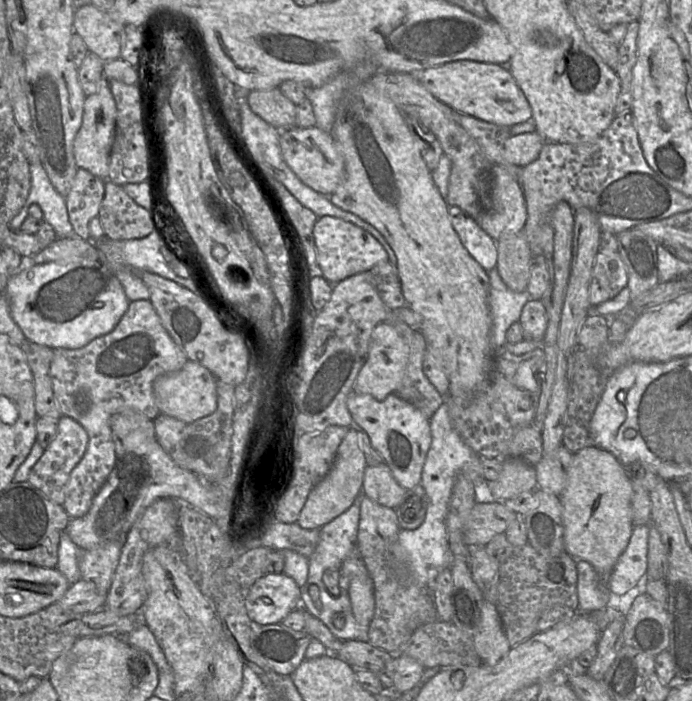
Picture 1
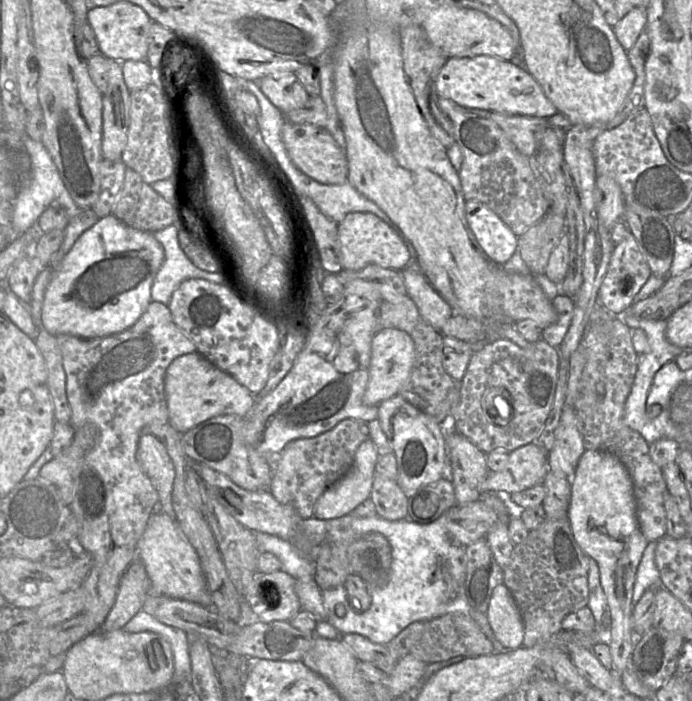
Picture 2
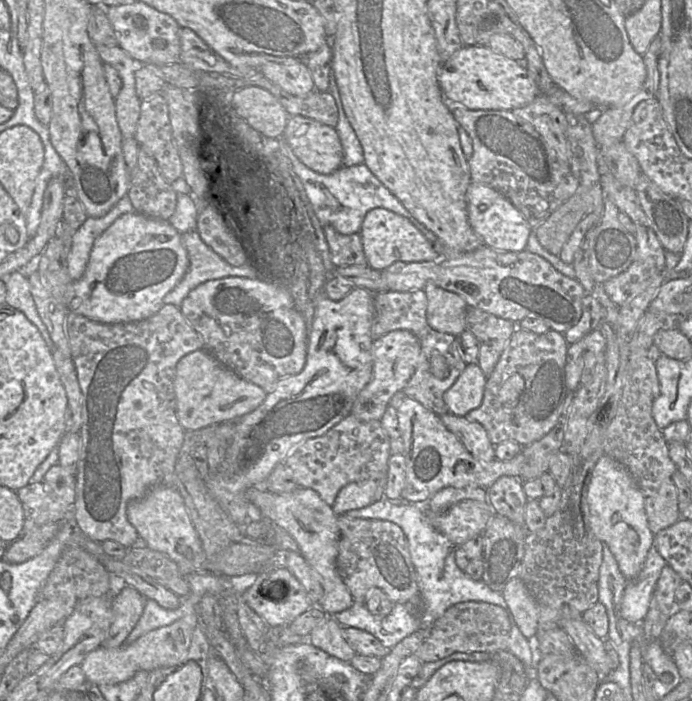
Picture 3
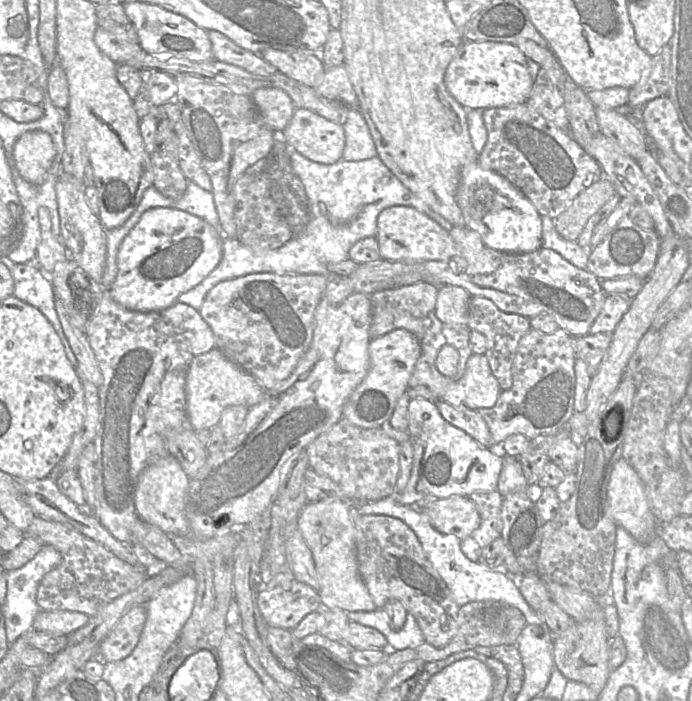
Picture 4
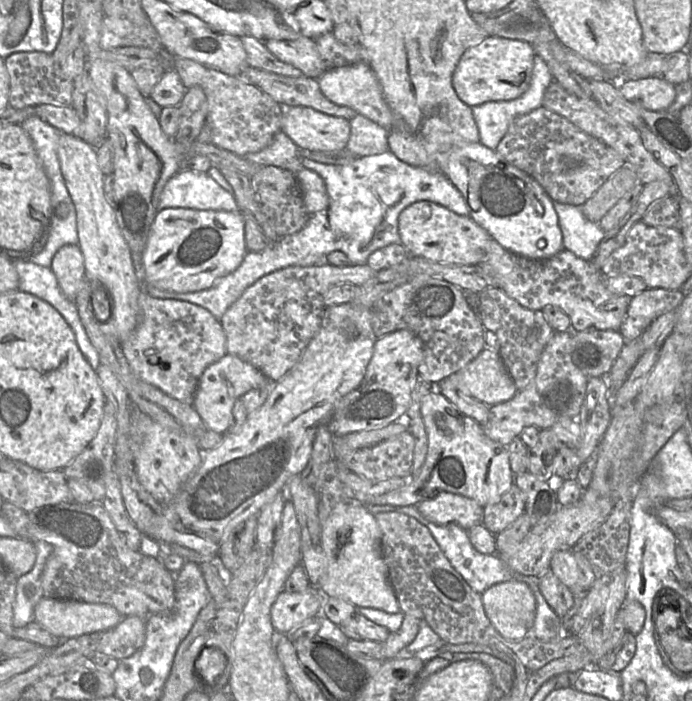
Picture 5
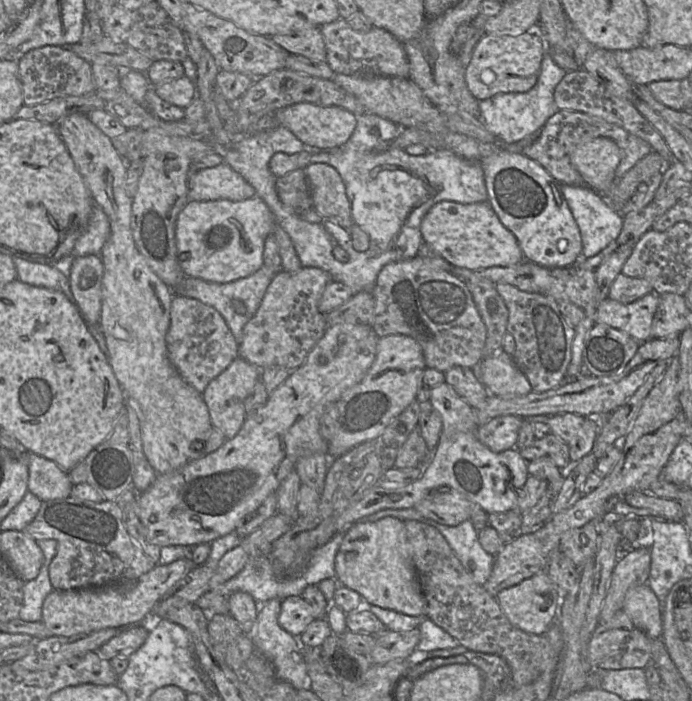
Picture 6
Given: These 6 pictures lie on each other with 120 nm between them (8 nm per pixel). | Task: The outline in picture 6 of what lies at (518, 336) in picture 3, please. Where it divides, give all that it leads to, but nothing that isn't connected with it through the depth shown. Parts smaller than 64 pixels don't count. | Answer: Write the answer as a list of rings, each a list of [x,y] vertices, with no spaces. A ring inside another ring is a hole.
[[[507,415],[495,417],[476,430],[478,440],[493,452],[515,448],[523,418]]]

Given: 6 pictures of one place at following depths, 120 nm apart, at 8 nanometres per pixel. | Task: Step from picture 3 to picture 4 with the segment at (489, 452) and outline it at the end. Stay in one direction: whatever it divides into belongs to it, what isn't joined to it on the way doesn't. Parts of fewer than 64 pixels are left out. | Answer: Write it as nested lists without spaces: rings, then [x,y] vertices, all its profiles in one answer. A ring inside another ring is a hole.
[[[438,401],[439,412],[442,417],[453,426],[465,431],[482,446],[490,448],[493,440],[483,417],[474,409],[455,407],[445,402]]]

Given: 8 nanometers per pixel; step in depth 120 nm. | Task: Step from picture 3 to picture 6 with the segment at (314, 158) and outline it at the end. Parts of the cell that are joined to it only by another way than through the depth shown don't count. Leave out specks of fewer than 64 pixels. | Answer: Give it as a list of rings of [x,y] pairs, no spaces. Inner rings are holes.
[[[301,102],[277,110],[276,118],[279,126],[290,130],[303,144],[319,149],[331,149],[344,145],[353,134],[357,116],[337,106],[323,107]]]

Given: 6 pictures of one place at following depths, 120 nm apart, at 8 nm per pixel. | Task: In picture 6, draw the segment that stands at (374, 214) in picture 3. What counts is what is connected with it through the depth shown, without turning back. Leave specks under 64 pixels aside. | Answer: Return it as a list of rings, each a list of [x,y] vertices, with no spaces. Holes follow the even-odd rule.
[[[488,201],[472,204],[439,202],[425,215],[420,230],[423,243],[433,254],[446,260],[453,268],[481,270],[513,266],[527,261],[516,237],[501,223]]]

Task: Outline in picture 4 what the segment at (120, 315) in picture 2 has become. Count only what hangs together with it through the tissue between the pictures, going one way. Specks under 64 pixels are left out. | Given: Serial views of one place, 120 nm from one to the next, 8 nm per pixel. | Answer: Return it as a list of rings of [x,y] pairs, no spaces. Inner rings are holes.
[[[151,208],[143,212],[122,240],[118,250],[117,275],[108,291],[114,301],[129,310],[161,311],[176,303],[182,293],[198,285],[215,269],[221,258],[221,234],[204,219],[176,208]]]

